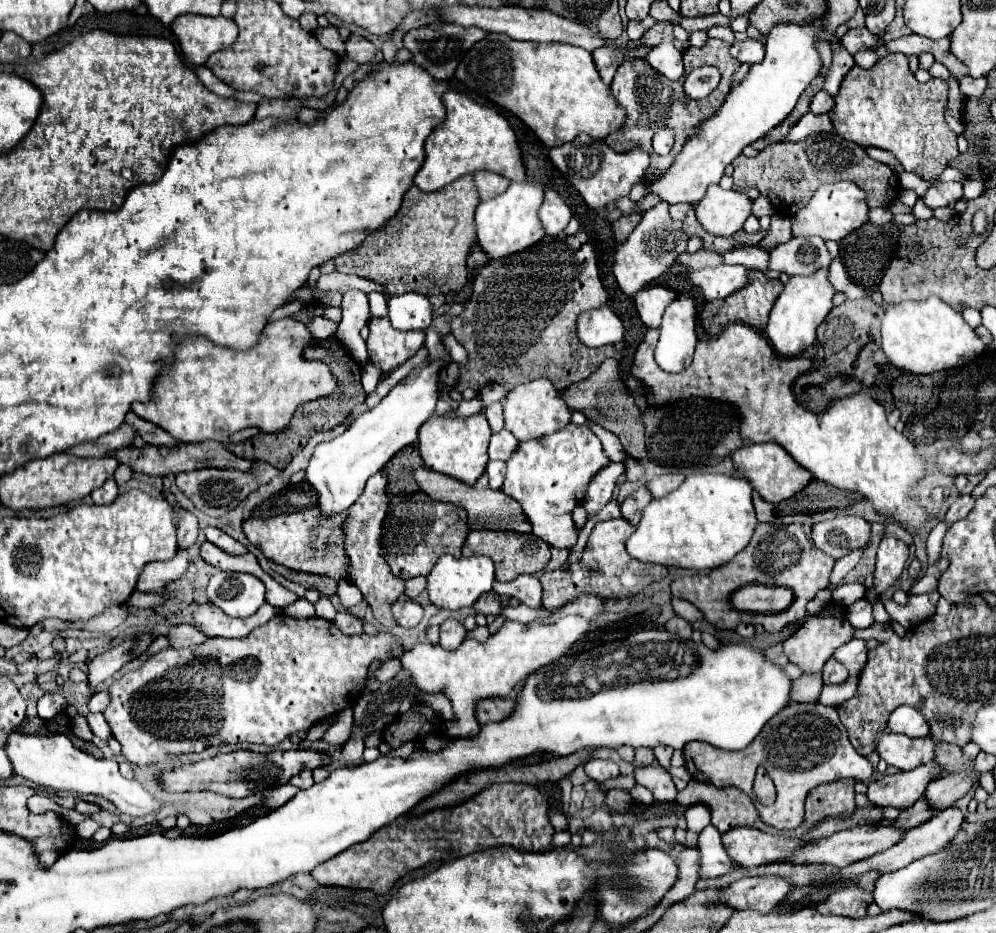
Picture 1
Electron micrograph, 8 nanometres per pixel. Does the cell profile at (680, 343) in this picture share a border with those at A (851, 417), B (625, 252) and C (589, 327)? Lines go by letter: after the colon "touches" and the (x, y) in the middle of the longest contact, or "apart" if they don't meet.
A: touches (667, 371)
B: apart
C: apart

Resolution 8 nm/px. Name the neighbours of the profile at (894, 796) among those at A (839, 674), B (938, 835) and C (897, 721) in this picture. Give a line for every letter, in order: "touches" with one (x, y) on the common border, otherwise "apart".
A: apart
B: apart
C: apart

